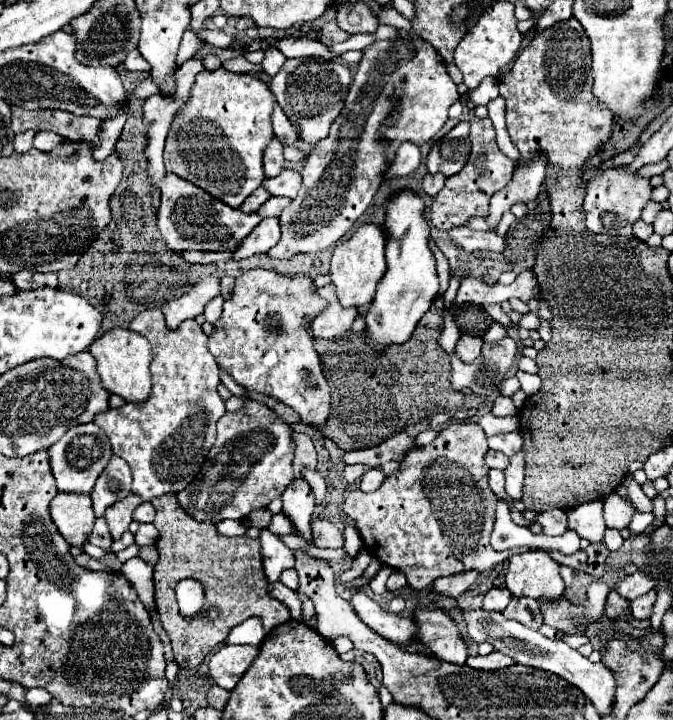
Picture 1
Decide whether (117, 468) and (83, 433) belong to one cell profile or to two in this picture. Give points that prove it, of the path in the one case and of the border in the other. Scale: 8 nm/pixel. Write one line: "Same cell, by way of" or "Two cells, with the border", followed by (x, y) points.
Two cells, with the border (90, 495), (96, 480), (100, 477), (102, 470), (108, 465), (113, 455)

